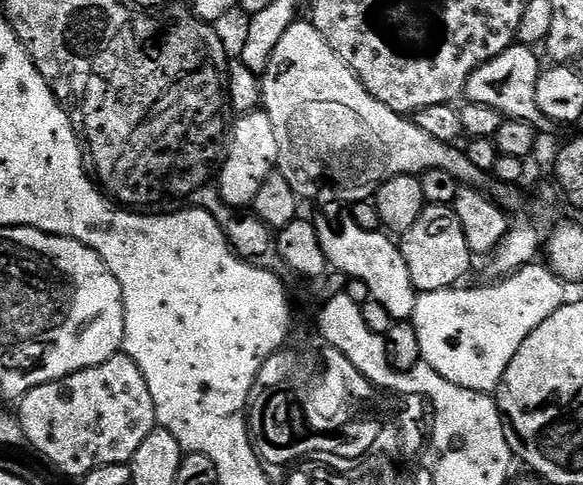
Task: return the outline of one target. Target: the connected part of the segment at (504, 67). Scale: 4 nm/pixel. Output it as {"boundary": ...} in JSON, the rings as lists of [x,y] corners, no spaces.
{"boundary":[[[514,45],[508,47],[499,57],[487,61],[471,75],[465,86],[464,98],[470,103],[491,105],[491,109],[499,109],[506,119],[522,119],[540,128],[543,120],[539,113],[539,105],[535,105],[535,85],[543,70],[543,63],[537,60],[538,52],[532,47]]]}

